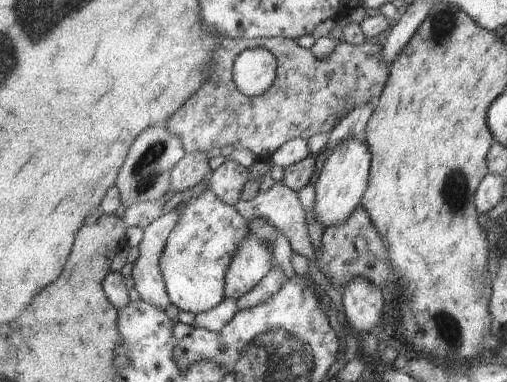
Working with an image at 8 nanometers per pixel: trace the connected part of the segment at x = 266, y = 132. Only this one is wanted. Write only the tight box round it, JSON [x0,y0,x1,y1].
[166,38,391,162]

